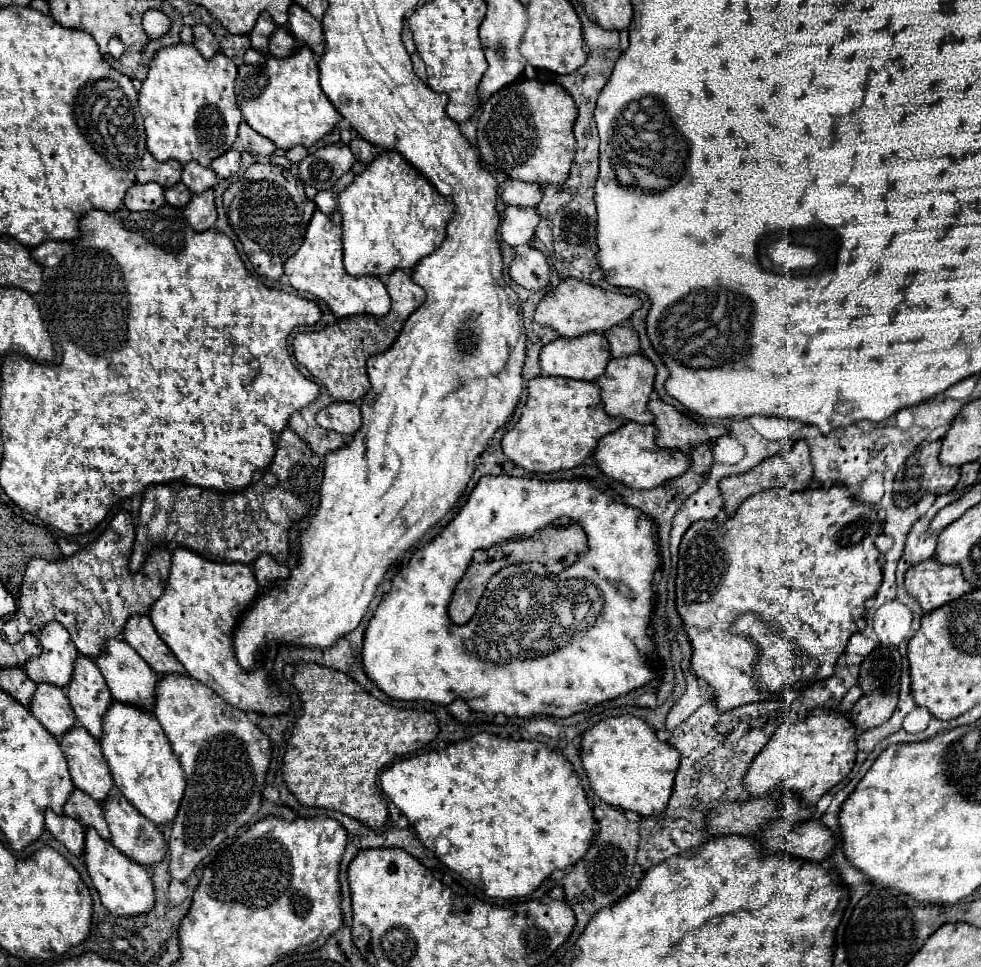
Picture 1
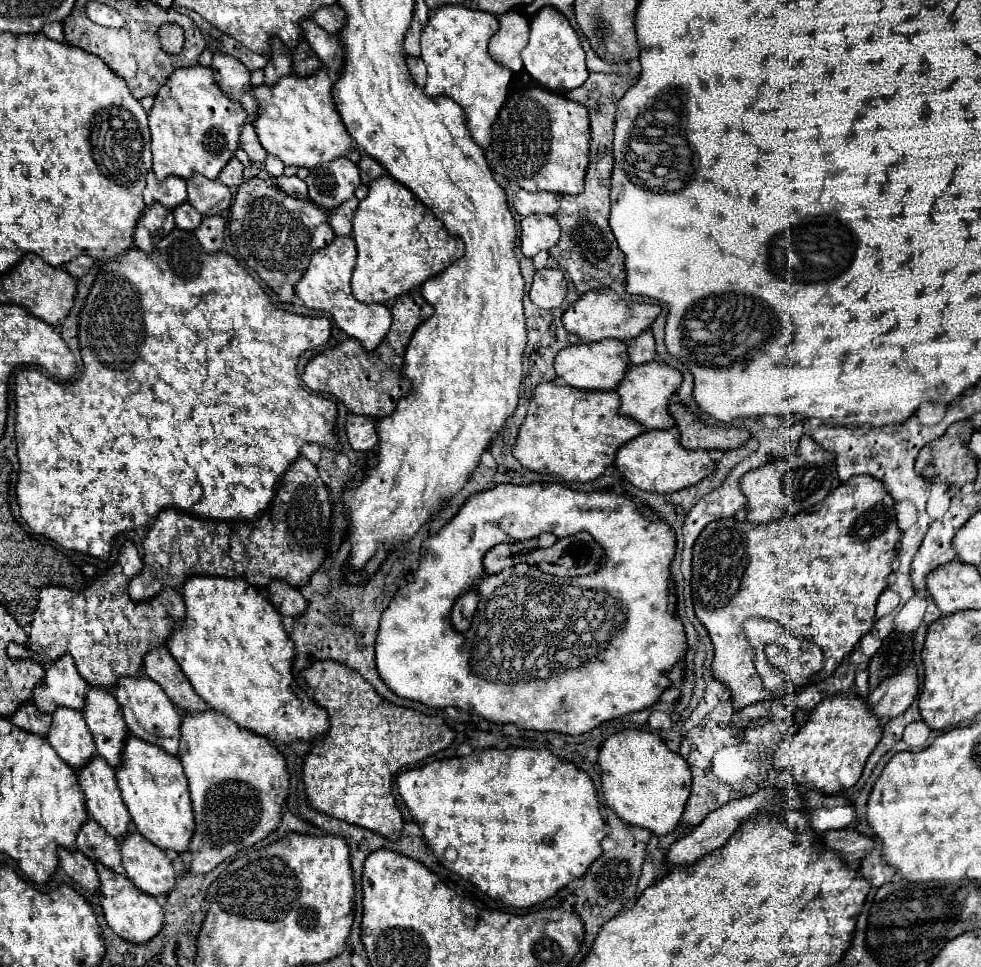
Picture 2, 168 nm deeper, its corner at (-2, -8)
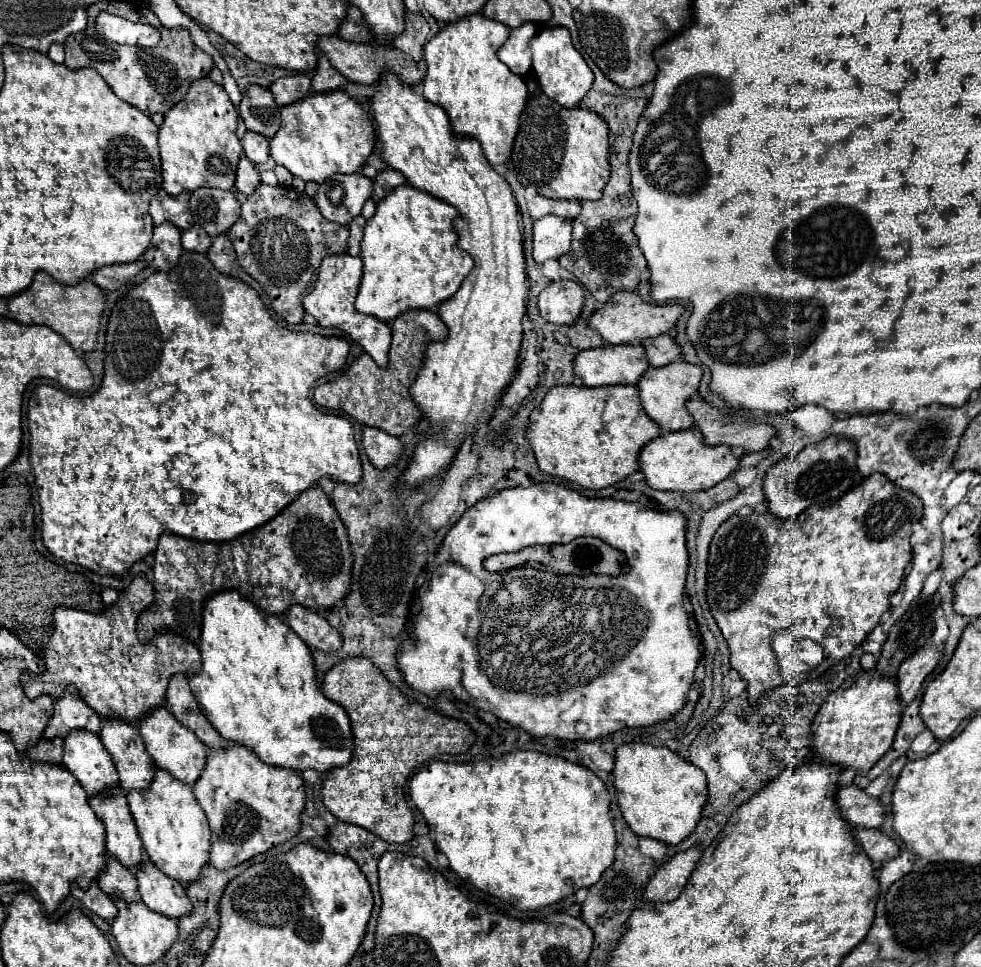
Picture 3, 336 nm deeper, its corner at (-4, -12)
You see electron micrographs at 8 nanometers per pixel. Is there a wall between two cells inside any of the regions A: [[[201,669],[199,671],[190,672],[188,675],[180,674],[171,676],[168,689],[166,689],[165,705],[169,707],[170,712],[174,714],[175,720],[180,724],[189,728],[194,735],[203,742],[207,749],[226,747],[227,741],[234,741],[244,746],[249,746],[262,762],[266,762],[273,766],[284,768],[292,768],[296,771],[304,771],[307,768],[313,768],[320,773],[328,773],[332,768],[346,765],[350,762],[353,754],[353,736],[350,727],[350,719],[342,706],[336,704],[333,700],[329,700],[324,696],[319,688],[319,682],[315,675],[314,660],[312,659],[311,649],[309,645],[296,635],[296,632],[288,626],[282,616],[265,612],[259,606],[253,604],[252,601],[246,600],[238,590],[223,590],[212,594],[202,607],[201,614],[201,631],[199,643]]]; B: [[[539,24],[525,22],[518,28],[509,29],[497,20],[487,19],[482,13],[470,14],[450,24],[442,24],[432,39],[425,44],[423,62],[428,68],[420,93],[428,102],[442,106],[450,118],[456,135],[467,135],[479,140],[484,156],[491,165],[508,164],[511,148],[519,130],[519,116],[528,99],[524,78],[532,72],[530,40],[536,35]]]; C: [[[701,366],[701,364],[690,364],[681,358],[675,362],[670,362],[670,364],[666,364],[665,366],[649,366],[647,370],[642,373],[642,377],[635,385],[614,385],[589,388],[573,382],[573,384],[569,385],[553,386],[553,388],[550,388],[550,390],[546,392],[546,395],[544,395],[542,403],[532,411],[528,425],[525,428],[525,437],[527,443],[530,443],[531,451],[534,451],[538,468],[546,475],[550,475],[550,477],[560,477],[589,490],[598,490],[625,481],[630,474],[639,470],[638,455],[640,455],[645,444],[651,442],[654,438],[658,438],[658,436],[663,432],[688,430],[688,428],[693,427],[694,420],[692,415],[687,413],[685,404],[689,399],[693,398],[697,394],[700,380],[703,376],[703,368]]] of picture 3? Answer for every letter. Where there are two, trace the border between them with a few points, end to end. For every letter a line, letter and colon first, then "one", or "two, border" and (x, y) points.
A: two, border (187, 675), (187, 684), (199, 708), (213, 727), (227, 740)
B: two, border (510, 29), (507, 38), (495, 50), (495, 54), (516, 74), (523, 78)
C: two, border (635, 385), (643, 411), (659, 427), (661, 432)

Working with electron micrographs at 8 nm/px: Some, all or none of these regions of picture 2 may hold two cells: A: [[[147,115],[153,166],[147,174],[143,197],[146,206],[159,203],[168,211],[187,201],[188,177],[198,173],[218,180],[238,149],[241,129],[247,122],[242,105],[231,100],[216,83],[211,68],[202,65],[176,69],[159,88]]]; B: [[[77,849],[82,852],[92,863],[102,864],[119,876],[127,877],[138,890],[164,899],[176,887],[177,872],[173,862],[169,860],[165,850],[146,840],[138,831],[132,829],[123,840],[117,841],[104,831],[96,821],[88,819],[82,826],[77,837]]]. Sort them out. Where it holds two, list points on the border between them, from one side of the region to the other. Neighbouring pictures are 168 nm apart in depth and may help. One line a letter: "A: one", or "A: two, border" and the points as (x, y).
A: two, border (151, 171), (161, 180), (168, 175), (176, 175), (185, 180)
B: two, border (119, 841), (120, 857), (126, 876)

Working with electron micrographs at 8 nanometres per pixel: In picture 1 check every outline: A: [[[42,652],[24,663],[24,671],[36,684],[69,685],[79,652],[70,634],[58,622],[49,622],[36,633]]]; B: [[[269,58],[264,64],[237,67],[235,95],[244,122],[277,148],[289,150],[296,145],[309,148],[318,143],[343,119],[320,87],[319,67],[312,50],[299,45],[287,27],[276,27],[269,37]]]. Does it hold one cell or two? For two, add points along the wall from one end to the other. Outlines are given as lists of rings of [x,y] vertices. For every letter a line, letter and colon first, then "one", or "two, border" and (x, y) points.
A: one
B: two, border (299, 45), (288, 55), (282, 57), (269, 55)

